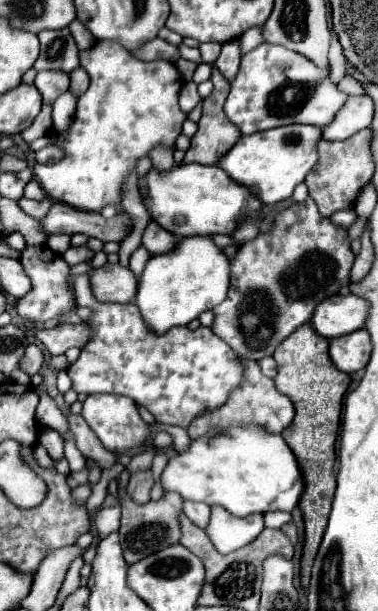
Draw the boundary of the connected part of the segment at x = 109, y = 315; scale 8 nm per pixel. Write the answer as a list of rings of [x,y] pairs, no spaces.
[[[91,271],[75,277],[77,305],[93,311],[85,325],[91,331],[89,341],[81,349],[79,359],[67,369],[73,391],[77,393],[119,393],[131,397],[145,407],[157,423],[187,427],[201,411],[215,409],[227,401],[231,389],[243,379],[241,367],[235,361],[233,349],[215,337],[209,327],[189,331],[187,327],[173,327],[165,335],[153,335],[141,319],[133,303],[99,303],[91,295]]]

